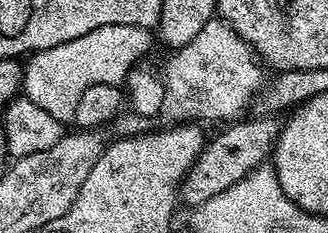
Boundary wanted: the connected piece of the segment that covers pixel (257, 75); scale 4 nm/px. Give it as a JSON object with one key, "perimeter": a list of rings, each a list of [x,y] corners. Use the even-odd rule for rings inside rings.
{"perimeter":[[[221,18],[204,22],[196,38],[171,56],[174,57],[167,62],[166,69],[163,67],[160,72],[164,82],[164,106],[160,106],[158,116],[163,125],[202,120],[237,121],[263,91],[264,68],[254,49]]]}

